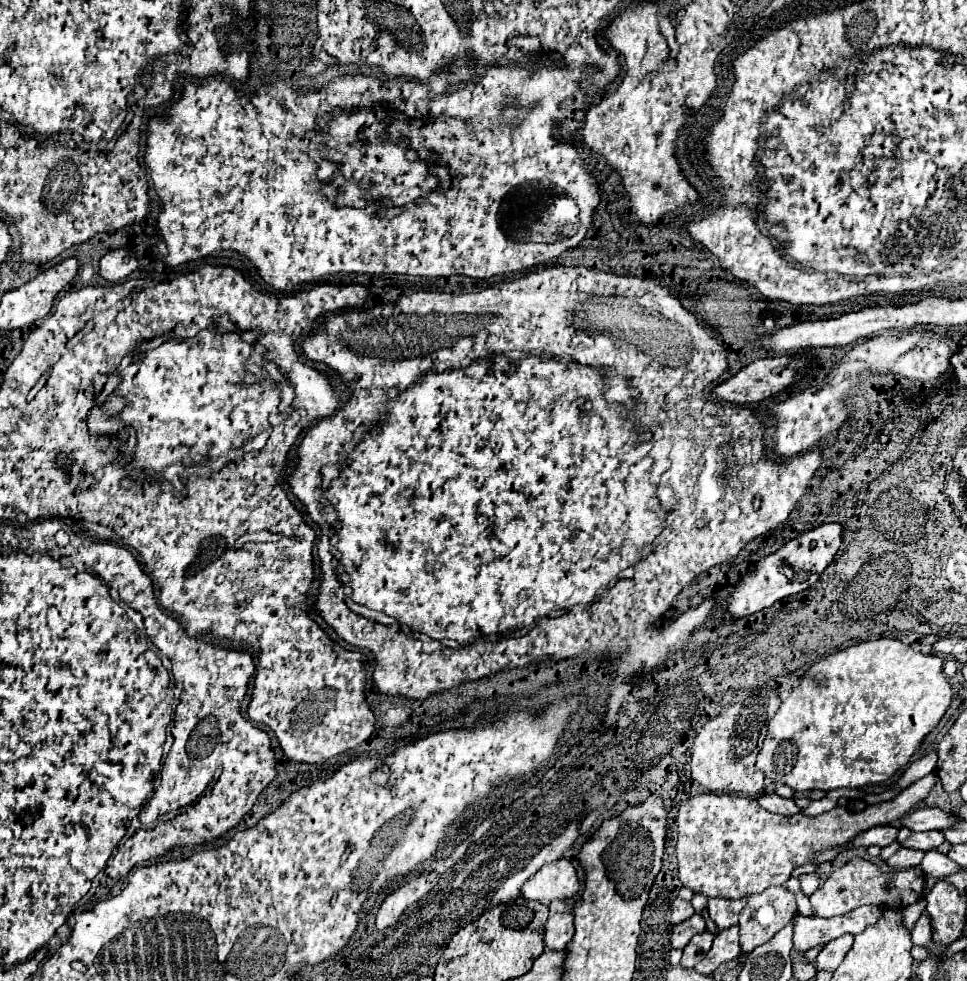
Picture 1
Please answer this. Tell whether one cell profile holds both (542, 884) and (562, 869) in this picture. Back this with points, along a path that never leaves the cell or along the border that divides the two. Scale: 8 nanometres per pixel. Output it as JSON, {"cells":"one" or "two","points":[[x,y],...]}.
{"cells":"one","points":[[557,884]]}

